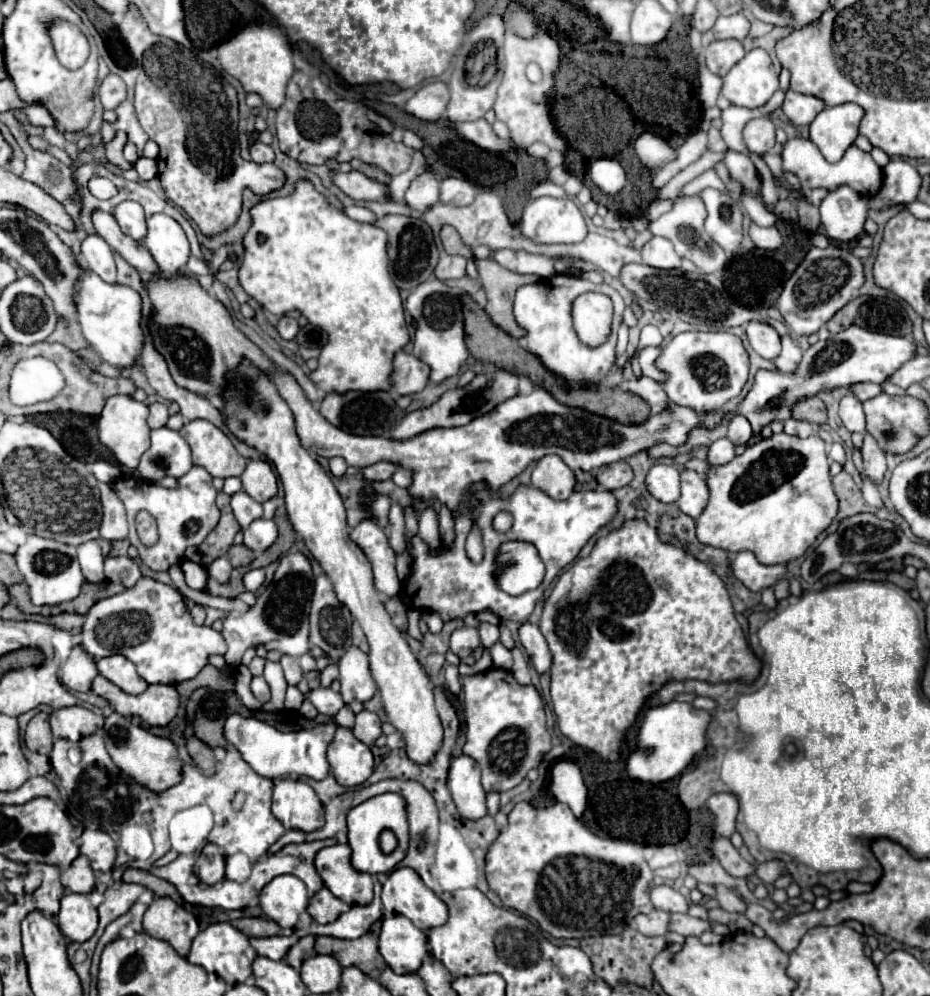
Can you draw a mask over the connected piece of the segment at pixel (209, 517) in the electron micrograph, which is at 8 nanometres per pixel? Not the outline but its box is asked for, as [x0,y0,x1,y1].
[110,466,220,572]

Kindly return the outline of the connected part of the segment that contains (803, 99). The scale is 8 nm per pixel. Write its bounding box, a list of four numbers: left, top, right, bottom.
[782,90,824,126]

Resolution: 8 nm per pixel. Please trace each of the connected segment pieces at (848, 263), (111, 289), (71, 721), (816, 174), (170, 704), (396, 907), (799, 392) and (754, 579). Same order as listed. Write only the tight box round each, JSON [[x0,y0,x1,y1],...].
[[776,244,864,336],[76,268,144,368],[50,706,104,742],[782,138,882,198],[92,674,180,726],[381,868,448,930],[728,326,914,436],[730,552,784,592]]

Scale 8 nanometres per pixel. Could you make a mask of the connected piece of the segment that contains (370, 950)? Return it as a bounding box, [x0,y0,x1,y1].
[316,932,386,980]

